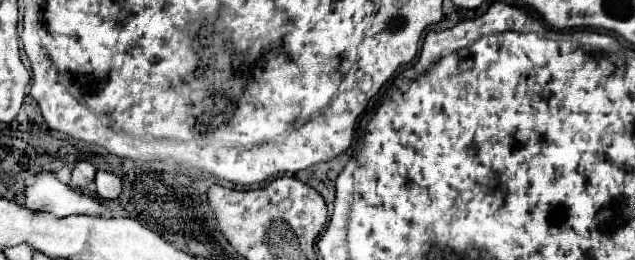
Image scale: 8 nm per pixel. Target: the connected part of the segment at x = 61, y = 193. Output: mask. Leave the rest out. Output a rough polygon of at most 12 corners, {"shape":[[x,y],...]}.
{"shape":[[52,172],[36,174],[26,208],[58,218],[110,216],[88,194],[62,184]]}

